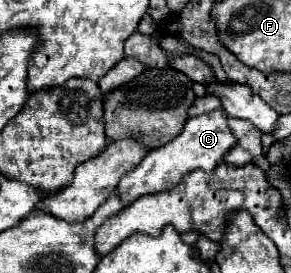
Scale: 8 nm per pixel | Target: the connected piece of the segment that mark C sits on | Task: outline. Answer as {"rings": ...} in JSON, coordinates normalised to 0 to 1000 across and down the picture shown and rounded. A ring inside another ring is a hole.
{"rings":[[[735,403],[674,432],[653,432],[625,476],[619,498],[605,498],[591,520],[564,527],[557,542],[536,549],[509,549],[509,564],[495,571],[495,586],[440,637],[419,645],[399,711],[419,718],[412,733],[426,733],[426,755],[440,755],[447,740],[474,733],[495,711],[529,711],[529,703],[557,703],[557,696],[591,696],[632,637],[660,630],[660,623],[735,623],[742,601],[770,579],[770,564],[811,527],[804,491],[790,484],[790,469],[777,462],[777,418],[763,403]]]}

